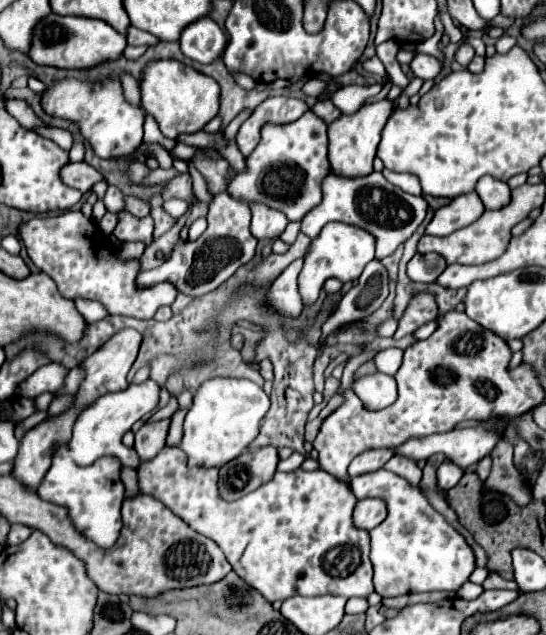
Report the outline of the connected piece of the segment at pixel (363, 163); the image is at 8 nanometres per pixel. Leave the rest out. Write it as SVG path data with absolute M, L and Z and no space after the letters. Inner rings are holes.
M380 100L370 106L362 106L362 110L354 114L340 114L338 120L328 124L328 140L330 140L328 160L330 160L332 174L344 176L344 178L358 178L372 172L372 162L380 142L380 132L388 116L392 114L392 108L394 108L394 102Z

